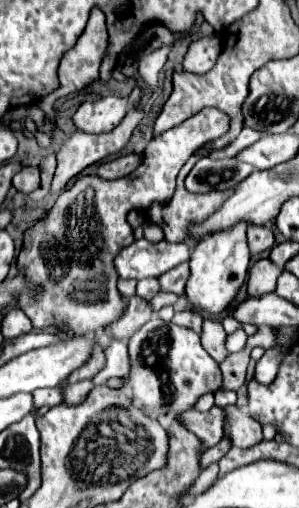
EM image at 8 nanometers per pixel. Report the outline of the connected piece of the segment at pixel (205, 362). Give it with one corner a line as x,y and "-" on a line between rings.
154,315
130,337
128,349
132,371
126,389
132,389
136,405
142,405
144,413
154,419
188,411
200,395
214,393
222,385
218,363
200,345
200,335
188,327
166,323

